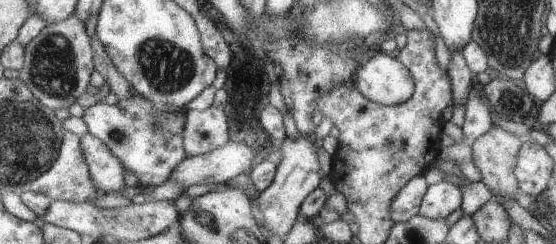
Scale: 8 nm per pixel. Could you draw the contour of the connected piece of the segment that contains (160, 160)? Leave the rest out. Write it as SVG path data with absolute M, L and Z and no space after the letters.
M131 97L119 100L115 105L97 102L85 108L81 119L87 126L89 134L105 143L124 169L131 171L143 185L159 185L169 178L173 167L185 159L183 149L183 121L185 110L178 107L177 111L163 113L147 99Z

